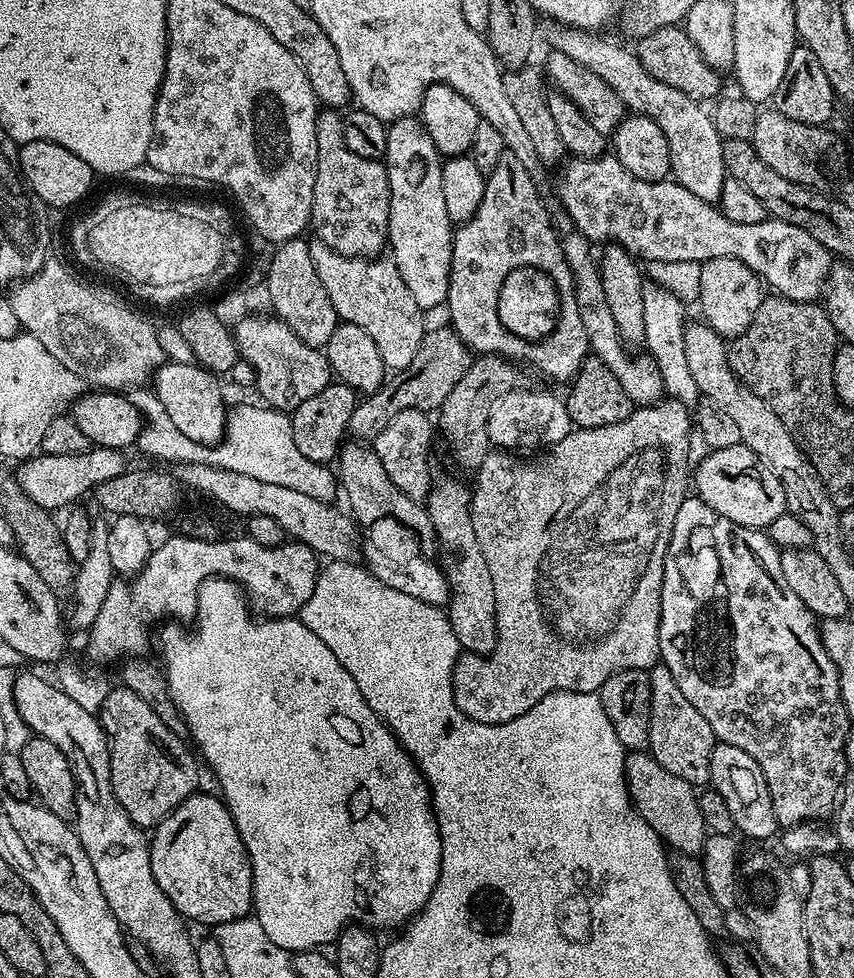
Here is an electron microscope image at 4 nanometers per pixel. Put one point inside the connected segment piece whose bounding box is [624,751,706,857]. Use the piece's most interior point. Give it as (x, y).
(668, 804)

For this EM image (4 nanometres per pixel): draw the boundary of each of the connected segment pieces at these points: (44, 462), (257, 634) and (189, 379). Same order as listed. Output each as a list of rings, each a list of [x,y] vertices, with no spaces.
[[[93,446],[90,451],[83,452],[82,454],[35,454],[30,456],[27,460],[23,461],[23,463],[21,463],[19,467],[17,467],[20,469],[15,469],[14,475],[18,483],[20,483],[20,485],[22,486],[22,490],[26,494],[26,498],[30,498],[30,502],[34,502],[40,508],[45,510],[53,510],[52,508],[64,507],[64,509],[67,509],[69,506],[72,506],[67,506],[67,504],[72,504],[75,502],[75,500],[82,499],[83,496],[87,494],[87,492],[89,495],[89,493],[95,490],[98,486],[102,486],[102,482],[110,482],[110,478],[118,478],[118,474],[122,474],[124,471],[126,471],[126,464],[124,464],[124,456],[125,453],[119,448],[98,448],[95,446]]]
[[[213,578],[205,580],[204,587],[200,589],[200,597],[196,600],[195,624],[196,632],[167,640],[162,671],[170,698],[180,711],[180,719],[185,725],[188,723],[192,731],[191,743],[200,747],[199,755],[202,760],[204,755],[205,760],[203,763],[212,767],[220,783],[219,795],[227,804],[248,851],[252,863],[254,919],[260,923],[262,930],[266,930],[266,938],[270,938],[274,946],[282,946],[282,950],[295,954],[323,949],[323,944],[331,945],[349,926],[361,924],[377,930],[399,929],[407,925],[426,906],[440,877],[442,862],[440,827],[436,824],[436,813],[432,811],[428,781],[417,768],[416,761],[401,746],[379,714],[365,702],[362,690],[358,690],[358,682],[354,682],[346,666],[334,658],[334,650],[330,650],[330,646],[326,646],[326,642],[322,642],[322,638],[318,638],[318,634],[314,634],[314,630],[305,626],[299,618],[257,618],[242,599],[239,584],[233,580]]]
[[[195,362],[167,363],[154,377],[155,394],[159,396],[163,406],[169,412],[172,423],[178,426],[192,442],[215,445],[218,438],[225,434],[224,392],[216,388],[216,380],[217,377],[213,373]]]

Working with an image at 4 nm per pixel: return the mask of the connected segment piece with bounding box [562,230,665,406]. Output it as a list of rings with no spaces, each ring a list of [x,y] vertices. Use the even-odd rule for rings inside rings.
[[[575,230],[565,231],[562,236],[564,245],[564,257],[572,271],[572,277],[576,283],[576,301],[578,310],[582,314],[582,326],[586,326],[586,338],[591,355],[602,358],[610,370],[618,377],[618,382],[622,382],[622,390],[630,394],[633,405],[643,406],[654,404],[665,395],[662,374],[658,366],[652,361],[652,357],[647,354],[641,356],[631,356],[627,352],[625,340],[620,336],[619,328],[614,322],[614,317],[610,314],[610,307],[606,304],[606,295],[602,290],[600,281],[600,269],[597,261],[592,260],[593,245],[585,236],[580,235]]]

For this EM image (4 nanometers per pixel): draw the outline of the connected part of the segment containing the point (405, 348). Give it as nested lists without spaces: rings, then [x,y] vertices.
[[[318,239],[310,243],[310,256],[314,258],[314,268],[318,270],[322,286],[326,286],[326,294],[330,294],[330,302],[334,302],[337,317],[345,324],[362,326],[362,330],[374,338],[385,369],[408,368],[424,341],[426,312],[414,302],[395,262],[391,258],[343,256]]]

